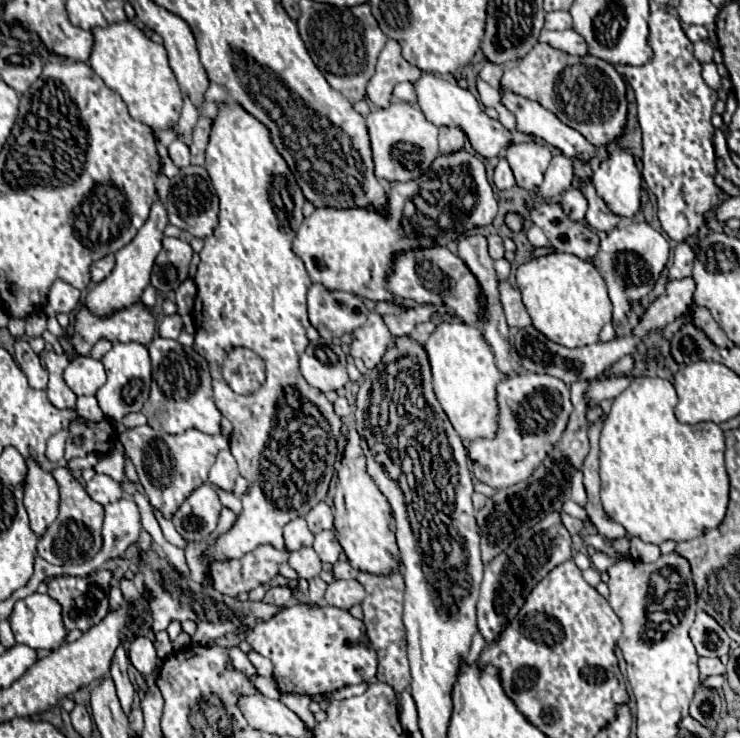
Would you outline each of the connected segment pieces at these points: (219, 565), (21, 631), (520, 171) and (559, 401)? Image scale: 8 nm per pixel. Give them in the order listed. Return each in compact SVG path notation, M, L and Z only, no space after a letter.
M262 544L242 558L210 562L208 578L218 592L226 596L238 596L240 592L250 592L262 584L268 584L274 576L278 576L280 564L286 560L288 550Z
M34 592L18 600L8 618L16 642L34 650L58 648L66 636L60 612L60 604L48 594Z
M536 140L514 144L506 150L506 160L514 172L516 184L524 190L534 190L542 184L542 176L552 160L550 150Z
M514 374L498 384L500 426L494 440L476 440L468 448L474 476L496 490L526 480L558 442L572 412L568 384L546 374Z

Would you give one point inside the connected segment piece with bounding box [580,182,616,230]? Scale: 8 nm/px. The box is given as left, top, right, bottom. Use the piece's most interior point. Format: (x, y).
(598, 214)

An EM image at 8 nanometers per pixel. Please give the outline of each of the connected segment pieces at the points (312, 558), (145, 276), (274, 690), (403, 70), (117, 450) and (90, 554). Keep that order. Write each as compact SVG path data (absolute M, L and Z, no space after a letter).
M302 548L302 550L290 552L288 564L306 580L310 580L322 572L322 562L318 560L318 554L314 552L314 548Z
M156 200L150 210L150 218L138 230L134 240L116 252L116 266L114 266L112 274L106 280L94 284L88 292L88 296L84 298L86 308L90 308L90 312L94 312L94 316L110 316L110 312L118 312L118 308L128 308L130 304L136 304L140 300L144 288L150 284L150 272L152 272L154 260L156 260L158 252L162 250L162 232L166 228L166 224L168 224L166 208Z
M258 676L254 680L254 686L258 688L260 694L264 694L266 698L278 698L280 696L280 690L276 686L276 682L272 678L264 678L264 676Z
M388 40L384 50L378 56L376 74L368 84L368 100L372 100L380 108L388 108L392 102L392 90L398 82L414 82L422 76L422 70L404 64L404 56L400 54L400 44L396 40Z
M120 442L114 444L114 448L112 448L110 454L106 454L104 458L98 460L98 464L94 466L94 470L98 474L108 474L114 480L128 482L128 478L124 476L124 448L120 446Z
M60 466L50 472L60 486L60 514L48 526L46 534L38 540L38 556L50 564L84 564L90 562L102 550L102 504L94 502L84 486L72 478L72 474Z

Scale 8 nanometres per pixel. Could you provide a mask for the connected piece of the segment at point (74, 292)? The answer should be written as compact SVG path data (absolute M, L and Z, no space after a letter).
M56 280L50 288L50 294L48 294L48 312L50 314L74 312L76 306L80 304L80 294L82 292L78 288L74 288L62 280Z

